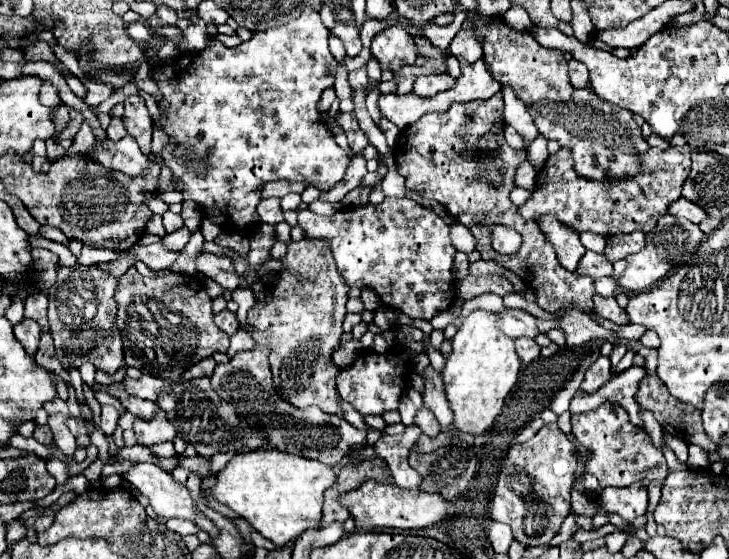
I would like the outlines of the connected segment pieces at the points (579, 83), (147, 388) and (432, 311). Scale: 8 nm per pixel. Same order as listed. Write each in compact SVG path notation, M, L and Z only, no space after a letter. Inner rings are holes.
M572 60L570 68L568 68L568 76L570 76L570 84L574 88L588 88L588 68L582 62Z
M144 374L140 380L132 380L132 378L124 378L124 388L132 394L132 396L138 396L142 400L152 400L156 402L160 398L160 392L164 392L164 388L172 388L174 382L170 380L160 380L156 376L148 376Z
M384 198L380 206L340 210L334 214L334 218L336 220L332 220L332 216L318 216L310 210L298 212L298 224L304 228L306 238L320 238L330 242L338 272L344 276L348 286L372 288L386 306L414 318L432 320L436 314L450 308L456 294L456 284L452 280L452 262L456 248L450 242L448 224L436 212L418 206L408 198Z

